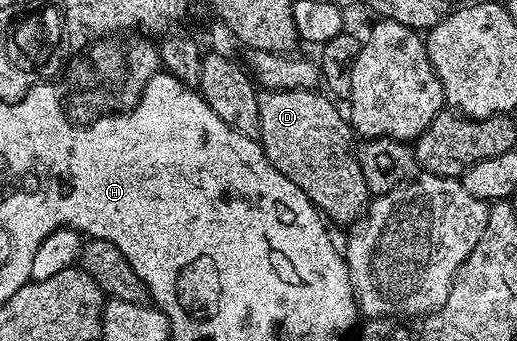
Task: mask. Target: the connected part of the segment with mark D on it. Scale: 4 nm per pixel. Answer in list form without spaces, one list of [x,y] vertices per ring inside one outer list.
[[[309,88],[263,91],[258,98],[257,139],[268,162],[296,182],[327,221],[350,226],[366,215],[372,193],[360,170],[356,133],[333,103],[329,95]]]

